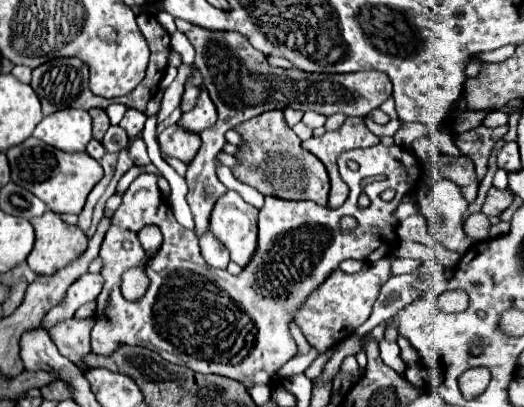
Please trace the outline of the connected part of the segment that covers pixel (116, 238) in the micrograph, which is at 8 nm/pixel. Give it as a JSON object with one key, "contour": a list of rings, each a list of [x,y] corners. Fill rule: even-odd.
{"contour":[[[378,143],[376,147],[368,147],[368,149],[344,151],[338,157],[340,175],[349,187],[348,199],[338,209],[320,207],[320,205],[314,205],[312,201],[284,201],[276,197],[266,197],[264,209],[260,211],[260,219],[258,219],[258,229],[260,229],[258,249],[252,261],[246,265],[246,269],[238,277],[232,277],[228,271],[212,269],[204,263],[194,231],[184,229],[174,219],[170,205],[162,199],[162,193],[158,189],[158,177],[154,173],[140,173],[124,193],[122,205],[114,213],[112,225],[106,231],[106,237],[102,241],[100,257],[104,261],[102,277],[106,279],[106,285],[98,295],[98,307],[94,313],[96,323],[92,327],[92,353],[110,357],[120,345],[138,345],[144,349],[154,349],[166,361],[174,365],[184,365],[196,373],[224,375],[244,383],[246,387],[252,387],[256,383],[274,385],[276,371],[296,355],[296,343],[288,333],[288,325],[292,323],[292,313],[306,301],[306,297],[332,273],[332,269],[338,267],[340,261],[358,259],[364,263],[374,263],[380,257],[388,257],[396,249],[398,221],[394,217],[394,211],[398,209],[402,197],[416,187],[416,171],[410,169],[410,165],[418,165],[418,161],[414,161],[408,149],[398,145],[386,147]],[[348,161],[356,161],[358,169],[352,171],[348,167]],[[384,189],[396,191],[396,197],[388,203],[380,199],[380,193]],[[360,195],[370,197],[372,203],[368,209],[358,207]],[[346,215],[358,221],[356,229],[350,233],[342,233],[340,229],[340,219]],[[146,225],[158,225],[164,237],[160,251],[152,259],[142,257],[144,251],[138,241],[138,231]],[[140,263],[144,263],[146,267],[146,273],[150,277],[150,287],[140,301],[130,303],[120,295],[120,277],[126,271],[126,267],[140,265]]]}

